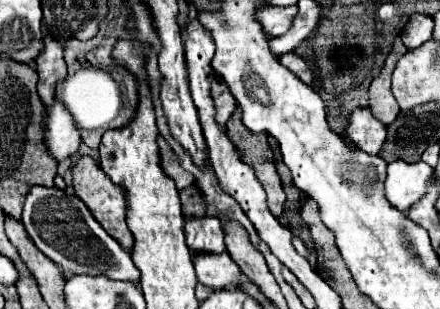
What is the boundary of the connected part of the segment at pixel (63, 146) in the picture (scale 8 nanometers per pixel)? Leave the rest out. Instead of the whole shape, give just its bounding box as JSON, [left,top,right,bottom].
[47,103,81,161]

